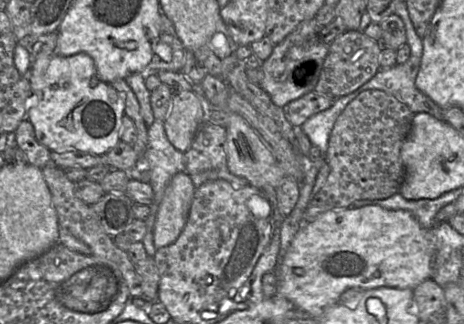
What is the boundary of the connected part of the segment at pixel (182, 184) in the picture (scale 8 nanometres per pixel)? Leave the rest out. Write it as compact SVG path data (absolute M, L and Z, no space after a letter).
M186 172L176 173L167 185L154 226L156 249L174 243L183 231L196 187Z

